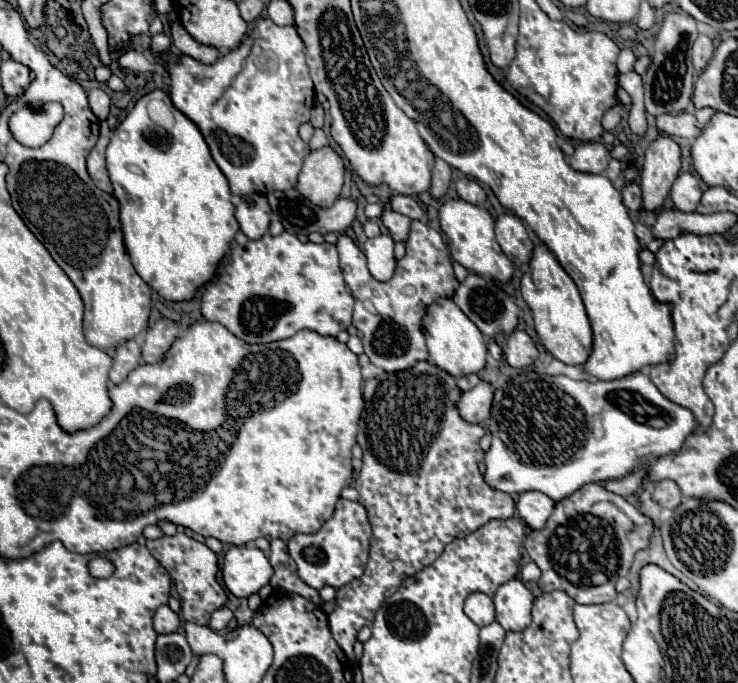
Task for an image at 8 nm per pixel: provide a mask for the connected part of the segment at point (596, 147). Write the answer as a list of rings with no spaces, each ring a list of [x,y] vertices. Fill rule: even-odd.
[[[581,142],[577,144],[573,156],[567,158],[567,164],[579,172],[603,174],[611,156],[601,142]]]

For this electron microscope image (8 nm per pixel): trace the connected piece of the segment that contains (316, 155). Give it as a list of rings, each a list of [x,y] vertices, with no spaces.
[[[329,146],[313,150],[299,172],[297,190],[301,196],[317,204],[319,208],[329,208],[343,188],[345,166],[343,158]]]

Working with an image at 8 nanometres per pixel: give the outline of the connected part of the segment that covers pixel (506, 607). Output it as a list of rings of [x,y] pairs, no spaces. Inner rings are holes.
[[[513,578],[499,586],[493,596],[497,622],[511,632],[521,632],[531,624],[531,606],[533,594],[525,588],[519,578]]]

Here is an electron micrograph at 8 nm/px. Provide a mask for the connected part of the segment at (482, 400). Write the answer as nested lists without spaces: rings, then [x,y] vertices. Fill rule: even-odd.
[[[479,382],[475,388],[461,394],[461,398],[457,400],[457,410],[467,422],[479,424],[489,418],[491,402],[493,402],[493,386],[487,382]]]

